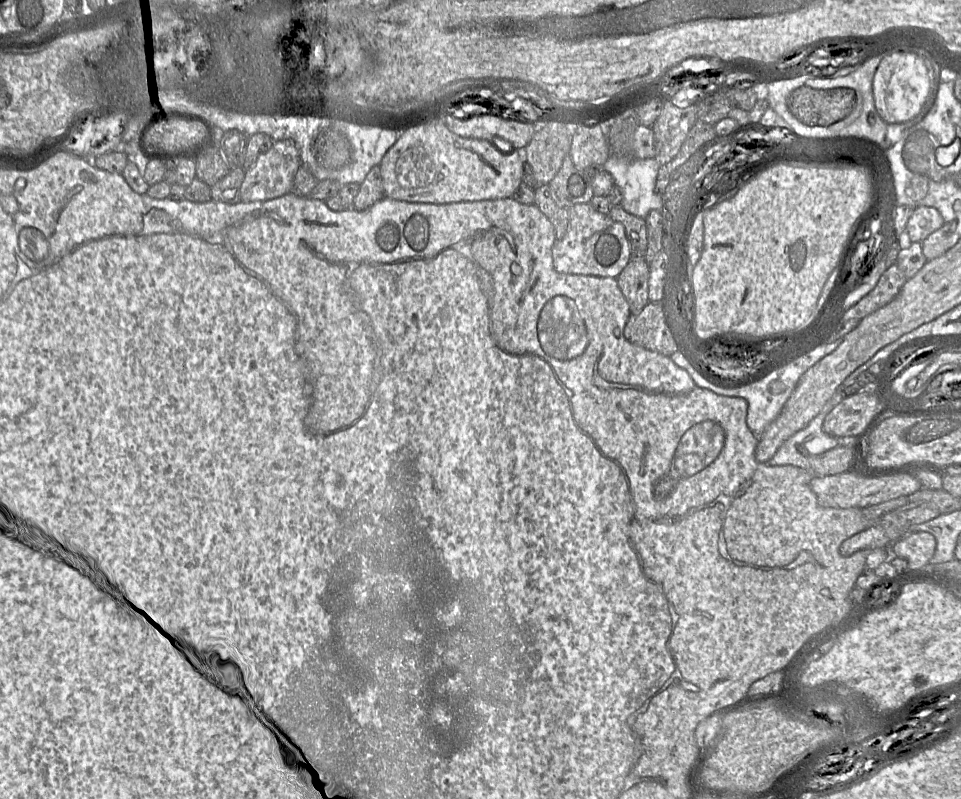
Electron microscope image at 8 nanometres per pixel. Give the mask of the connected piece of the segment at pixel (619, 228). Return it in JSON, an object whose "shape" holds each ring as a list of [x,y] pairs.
{"shape":[[[582,203],[569,208],[568,230],[565,236],[555,243],[552,257],[554,268],[559,273],[617,278],[630,262],[632,254],[624,226],[614,221],[609,214],[596,211],[591,203]]]}

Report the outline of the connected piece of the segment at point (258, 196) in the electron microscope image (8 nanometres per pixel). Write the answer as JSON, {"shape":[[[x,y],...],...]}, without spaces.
{"shape":[[[292,140],[273,142],[270,149],[246,169],[240,201],[265,201],[292,192],[301,164],[299,150]]]}

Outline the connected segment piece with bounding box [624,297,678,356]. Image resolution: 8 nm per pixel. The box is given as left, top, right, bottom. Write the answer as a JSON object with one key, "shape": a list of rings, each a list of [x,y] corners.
{"shape":[[[664,297],[662,302],[649,302],[639,313],[631,314],[624,327],[624,337],[635,345],[665,356],[678,351],[667,324],[666,303],[667,297]]]}

